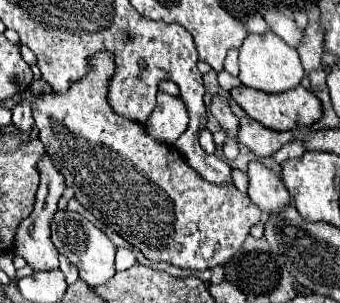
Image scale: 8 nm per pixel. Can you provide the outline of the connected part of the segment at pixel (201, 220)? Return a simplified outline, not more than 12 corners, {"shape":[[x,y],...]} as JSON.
{"shape":[[109,53],[33,119],[149,261],[225,265],[261,211],[107,103]]}

